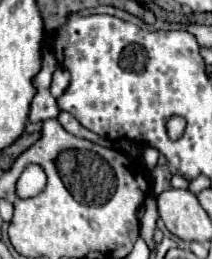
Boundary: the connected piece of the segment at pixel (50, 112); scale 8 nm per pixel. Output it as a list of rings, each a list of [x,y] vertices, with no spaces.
[[[44,51],[42,53],[42,69],[32,79],[36,95],[30,103],[30,113],[28,113],[30,123],[46,121],[46,119],[52,119],[60,113],[60,109],[56,105],[56,99],[50,93],[50,81],[52,81],[52,73],[54,73],[56,67],[58,67],[58,61],[54,59],[54,55],[50,51]]]

